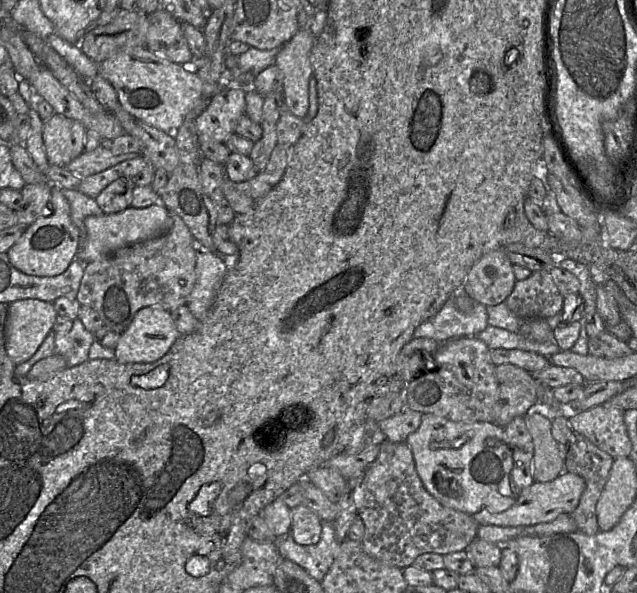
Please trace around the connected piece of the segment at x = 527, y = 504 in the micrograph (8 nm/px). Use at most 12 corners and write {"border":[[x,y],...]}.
{"border":[[564,472],[520,490],[503,512],[472,514],[482,526],[527,527],[577,508],[585,481]]}

